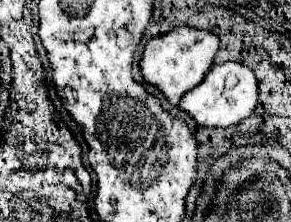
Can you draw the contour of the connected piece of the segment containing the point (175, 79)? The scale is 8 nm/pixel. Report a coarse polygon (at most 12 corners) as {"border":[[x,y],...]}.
{"border":[[177,25],[153,37],[141,75],[171,105],[203,81],[219,37]]}

